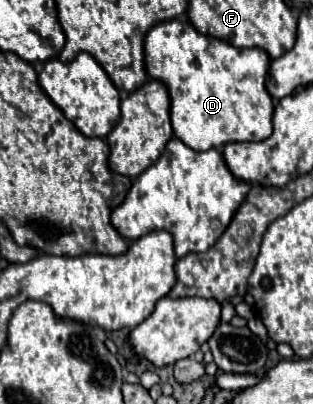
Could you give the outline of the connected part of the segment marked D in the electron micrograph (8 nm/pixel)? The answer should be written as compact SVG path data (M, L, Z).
M172 19L152 27L144 39L146 73L166 85L170 95L170 121L174 135L194 151L208 151L230 141L262 141L272 135L274 103L266 95L264 79L270 65L262 49L238 49L226 41L202 35L186 19Z

